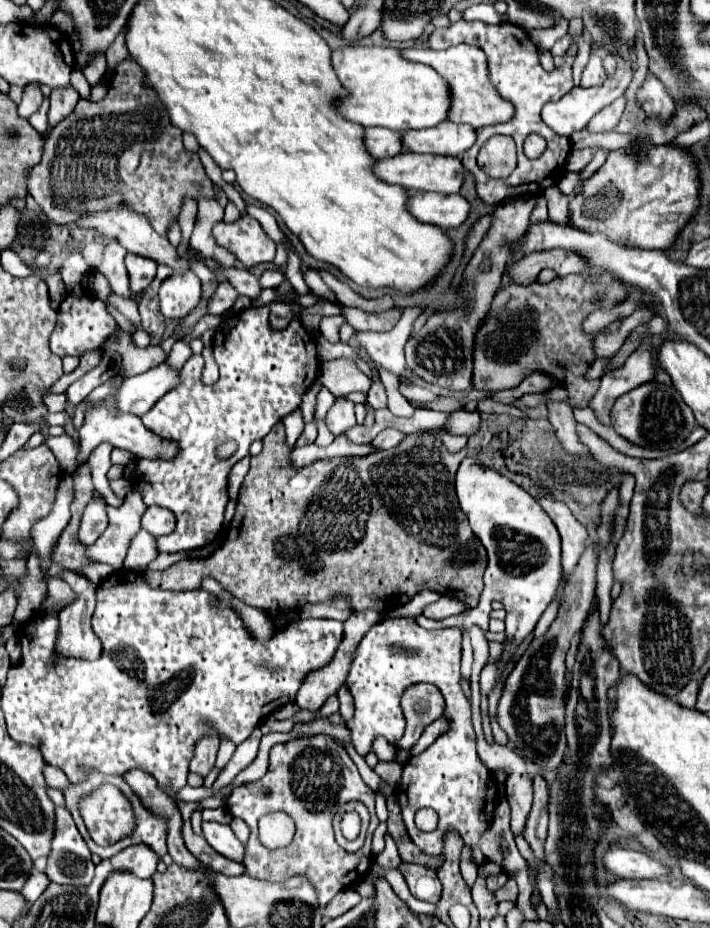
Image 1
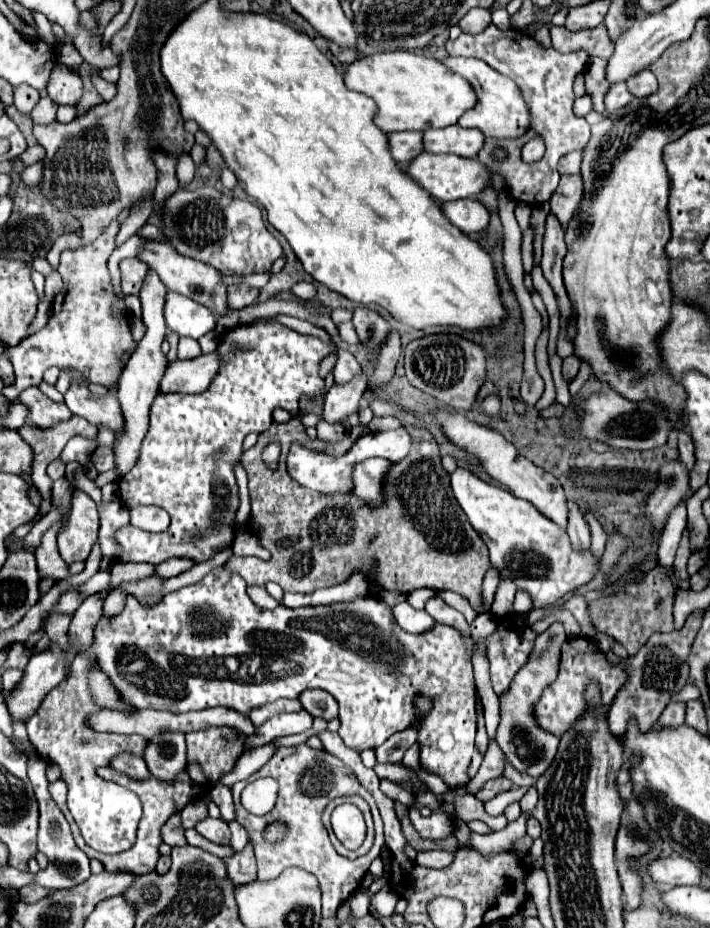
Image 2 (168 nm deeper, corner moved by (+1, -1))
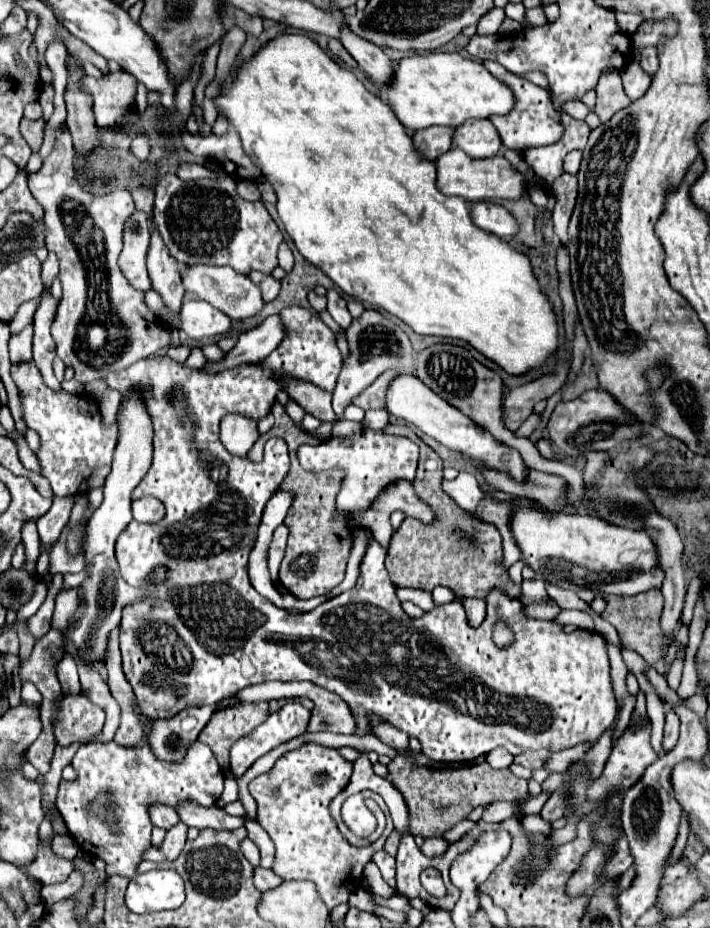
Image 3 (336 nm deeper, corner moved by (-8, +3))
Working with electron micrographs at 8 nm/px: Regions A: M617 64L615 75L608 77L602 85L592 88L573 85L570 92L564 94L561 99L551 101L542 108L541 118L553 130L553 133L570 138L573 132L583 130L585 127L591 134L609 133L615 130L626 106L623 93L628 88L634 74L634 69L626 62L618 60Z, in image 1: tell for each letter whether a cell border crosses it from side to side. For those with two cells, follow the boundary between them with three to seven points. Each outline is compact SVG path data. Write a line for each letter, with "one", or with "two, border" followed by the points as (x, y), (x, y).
A: two, border (623, 97), (619, 96), (607, 104), (586, 126)

